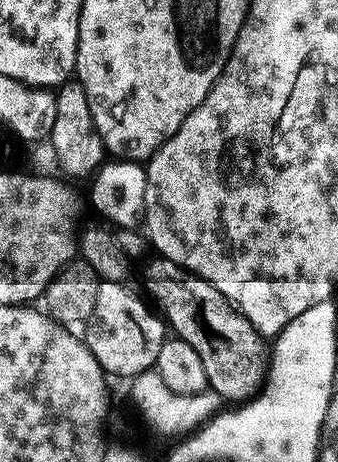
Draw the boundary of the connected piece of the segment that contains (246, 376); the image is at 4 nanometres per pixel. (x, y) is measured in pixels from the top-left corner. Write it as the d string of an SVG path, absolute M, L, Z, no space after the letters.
M153 256L146 264L145 286L168 329L187 340L202 358L212 393L226 403L241 404L260 391L267 377L267 342L232 302L207 280L160 256Z

